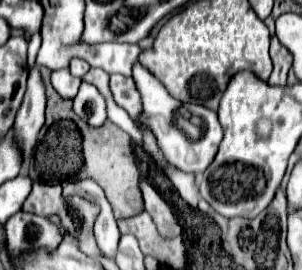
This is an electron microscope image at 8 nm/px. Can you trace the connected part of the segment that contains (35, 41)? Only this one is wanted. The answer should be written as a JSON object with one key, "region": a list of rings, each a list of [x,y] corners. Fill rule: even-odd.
{"region":[[[37,32],[31,37],[28,43],[27,62],[29,69],[32,68],[32,66],[35,64],[36,56],[40,45],[41,45],[41,34],[40,32]]]}

